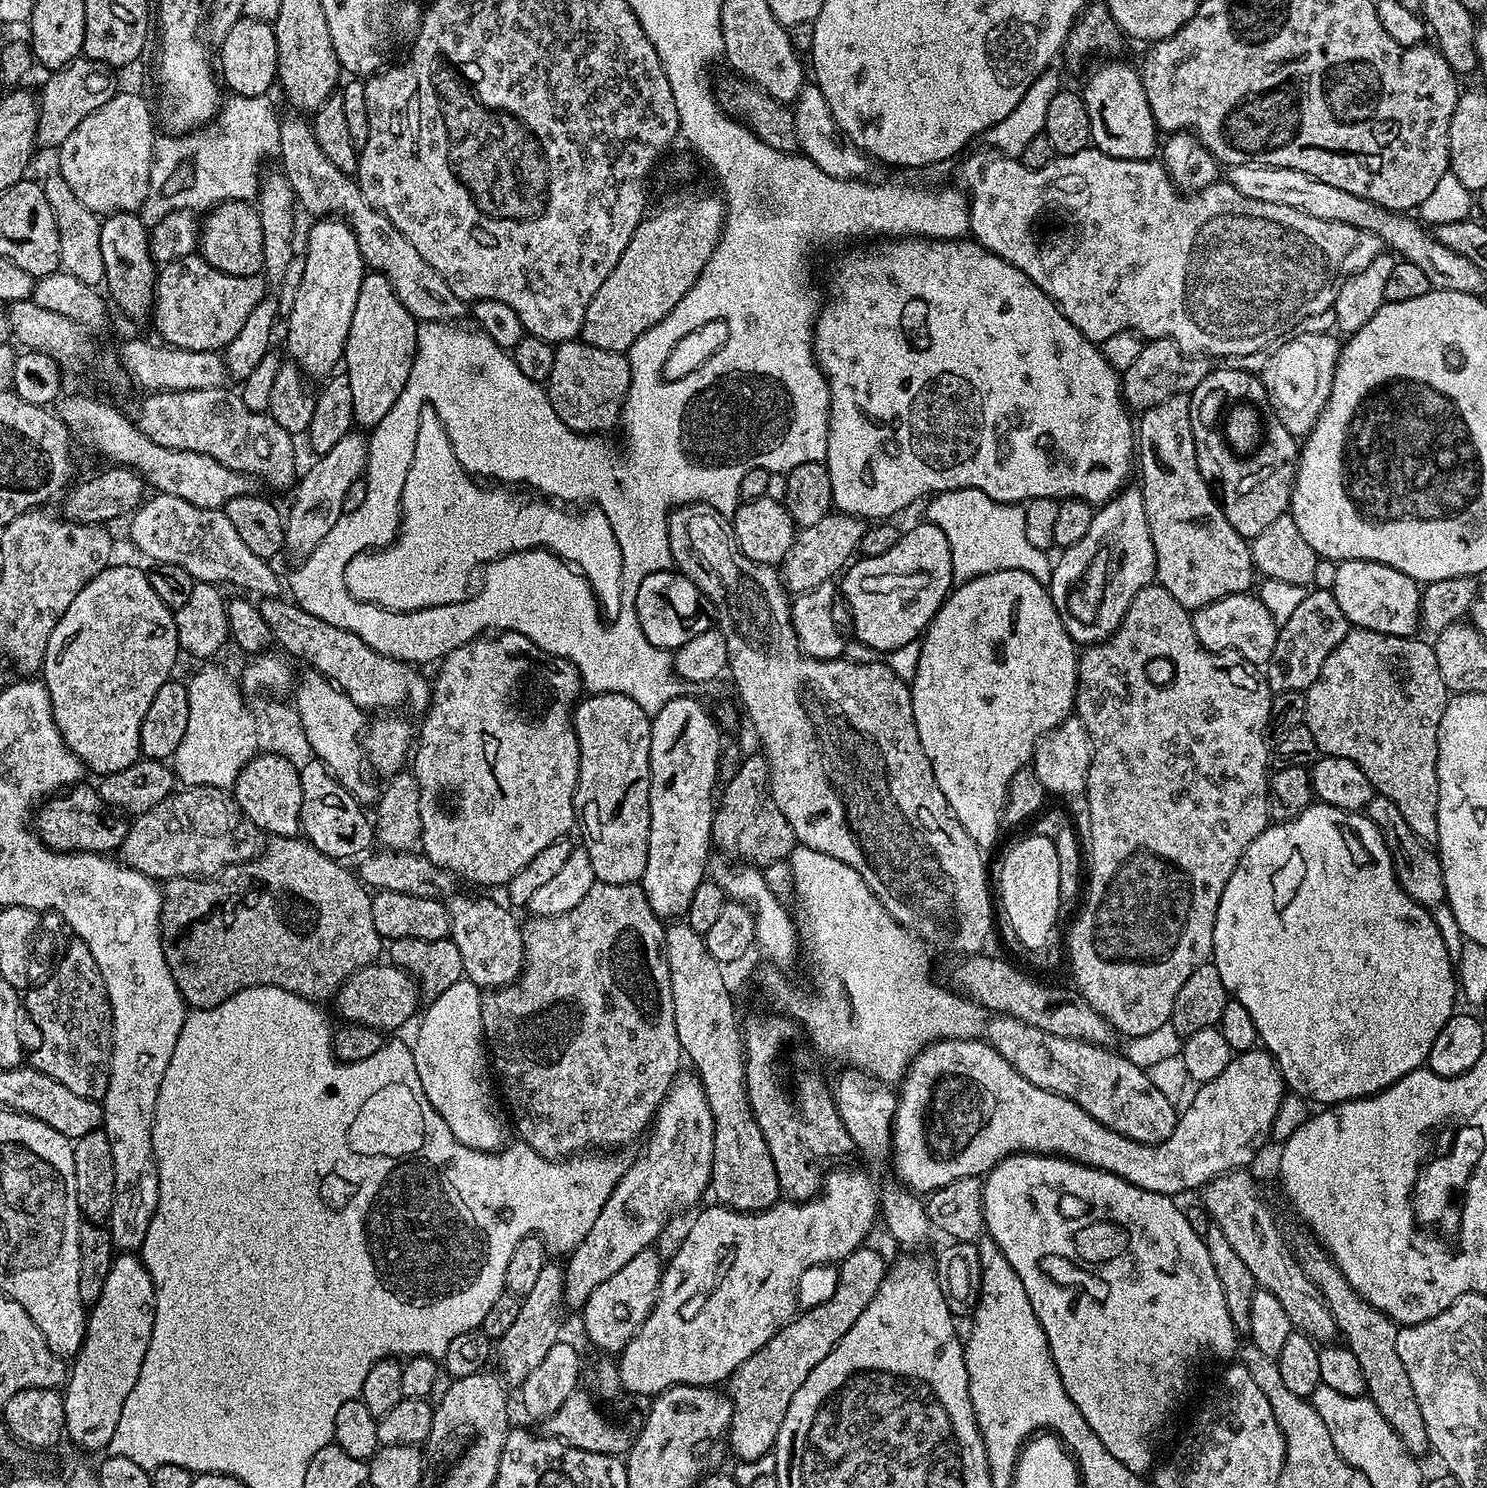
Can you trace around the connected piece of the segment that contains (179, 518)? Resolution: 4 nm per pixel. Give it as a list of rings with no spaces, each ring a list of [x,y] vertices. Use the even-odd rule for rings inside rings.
[[[163,494],[153,497],[153,500],[145,499],[130,516],[132,544],[142,555],[149,556],[149,561],[182,566],[186,574],[201,584],[233,584],[236,588],[257,592],[260,598],[281,595],[280,580],[271,568],[273,565],[247,548],[224,511],[194,506],[182,498]]]

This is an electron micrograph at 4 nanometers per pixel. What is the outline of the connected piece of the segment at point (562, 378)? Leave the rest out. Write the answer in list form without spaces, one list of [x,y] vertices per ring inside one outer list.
[[[579,339],[565,340],[555,345],[554,370],[546,391],[550,405],[572,432],[581,434],[608,434],[612,427],[619,425],[624,411],[624,399],[632,385],[631,366],[622,352],[598,350]]]

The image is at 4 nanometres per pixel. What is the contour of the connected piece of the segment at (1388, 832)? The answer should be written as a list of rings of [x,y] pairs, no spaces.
[[[1376,794],[1368,803],[1366,815],[1384,835],[1384,845],[1392,853],[1396,880],[1402,886],[1404,893],[1410,898],[1414,898],[1414,902],[1418,902],[1429,910],[1445,903],[1446,882],[1442,874],[1439,855],[1425,841],[1420,840],[1418,834],[1414,834],[1414,830],[1410,830],[1410,826],[1406,826],[1406,818],[1402,818],[1398,806],[1394,806],[1394,802],[1390,802],[1390,798]]]

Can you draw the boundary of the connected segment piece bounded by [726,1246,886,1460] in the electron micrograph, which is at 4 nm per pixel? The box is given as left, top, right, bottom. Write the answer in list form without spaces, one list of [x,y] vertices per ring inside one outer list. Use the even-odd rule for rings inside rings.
[[[861,1246],[855,1248],[844,1260],[839,1261],[840,1281],[836,1289],[821,1304],[801,1311],[788,1323],[781,1326],[774,1338],[762,1346],[742,1366],[735,1368],[726,1381],[726,1395],[732,1401],[732,1417],[726,1437],[727,1447],[740,1460],[760,1460],[771,1453],[776,1446],[778,1430],[782,1426],[782,1418],[786,1418],[786,1410],[790,1400],[810,1378],[810,1370],[838,1346],[838,1342],[858,1322],[858,1314],[870,1306],[870,1298],[878,1294],[878,1286],[882,1286],[886,1271],[886,1260],[876,1248]]]

